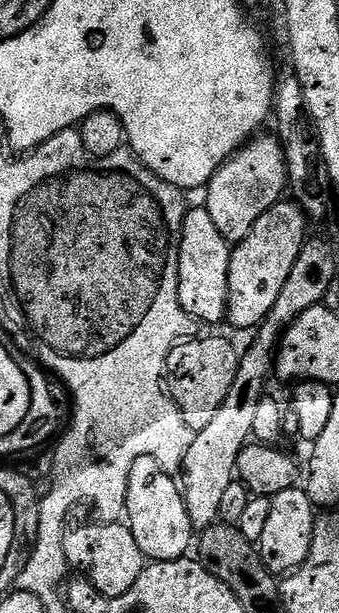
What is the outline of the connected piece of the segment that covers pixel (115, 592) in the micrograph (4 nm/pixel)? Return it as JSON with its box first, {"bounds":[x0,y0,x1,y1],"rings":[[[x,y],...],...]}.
{"bounds":[64,522,146,596],"rings":[[[108,522],[112,524],[84,524],[81,528],[65,531],[64,549],[69,565],[73,569],[81,568],[83,575],[88,581],[97,588],[104,596],[121,596],[126,594],[138,582],[138,578],[146,567],[146,559],[142,550],[136,543],[134,534],[131,532],[129,525],[124,522]]]}

